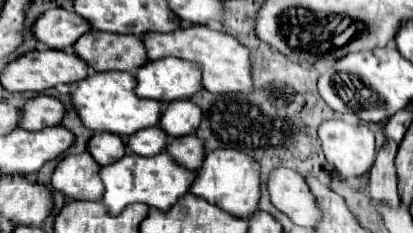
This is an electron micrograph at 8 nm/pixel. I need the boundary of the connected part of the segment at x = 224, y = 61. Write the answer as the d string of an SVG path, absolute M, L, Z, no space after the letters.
M192 25L188 29L176 29L172 33L156 33L156 35L146 33L142 39L146 45L148 57L152 61L164 59L164 57L178 57L178 59L200 63L204 89L208 89L210 93L250 93L252 91L250 51L228 33L222 33L204 25Z

